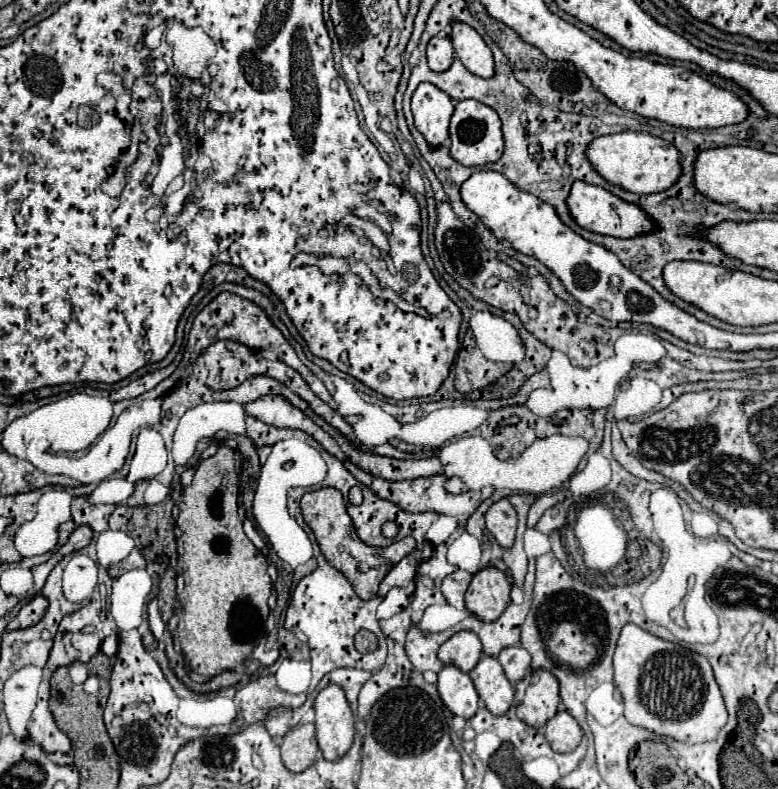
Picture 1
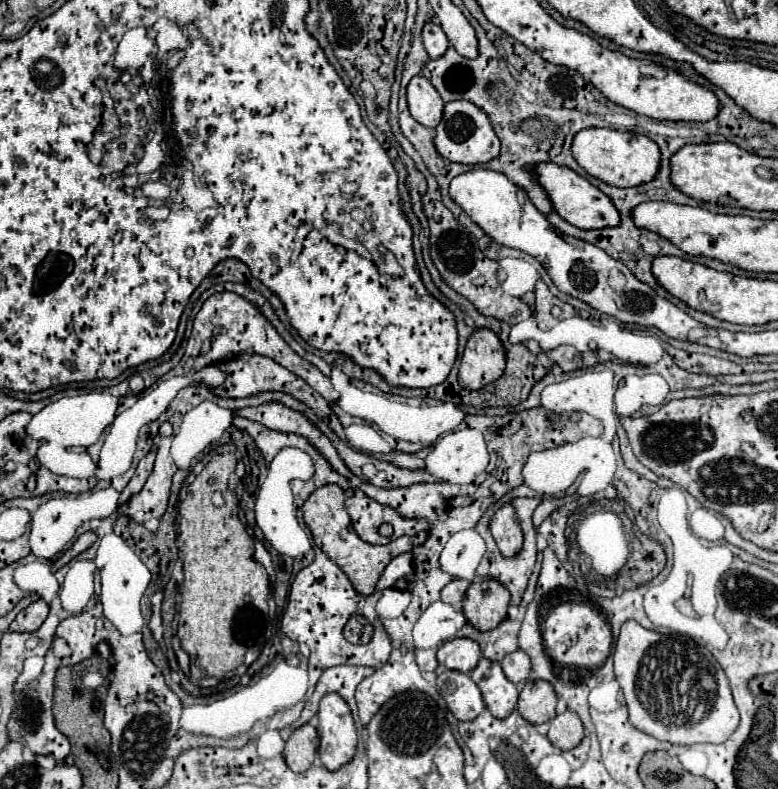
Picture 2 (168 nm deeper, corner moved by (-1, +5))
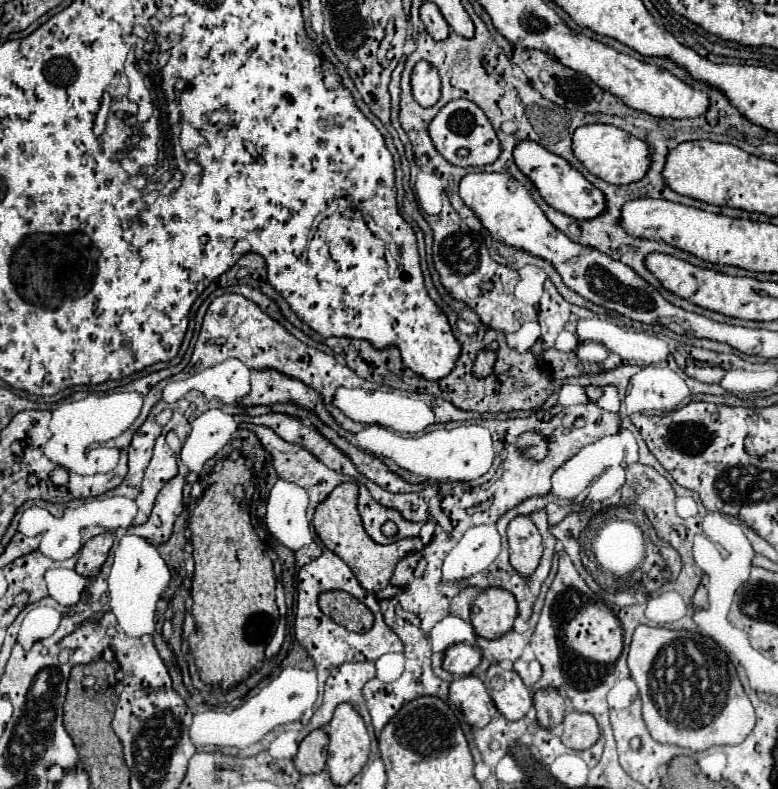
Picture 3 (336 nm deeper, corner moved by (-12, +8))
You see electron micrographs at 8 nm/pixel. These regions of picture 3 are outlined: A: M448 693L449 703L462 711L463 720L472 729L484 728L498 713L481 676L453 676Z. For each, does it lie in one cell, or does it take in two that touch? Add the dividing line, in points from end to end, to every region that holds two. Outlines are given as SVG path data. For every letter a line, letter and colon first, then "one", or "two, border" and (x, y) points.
A: one

